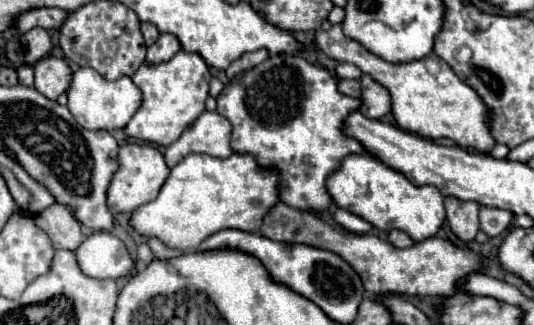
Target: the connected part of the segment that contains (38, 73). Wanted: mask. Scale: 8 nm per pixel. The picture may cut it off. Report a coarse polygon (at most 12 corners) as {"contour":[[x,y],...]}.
{"contour":[[47,56],[35,64],[35,90],[55,100],[67,92],[71,68]]}

